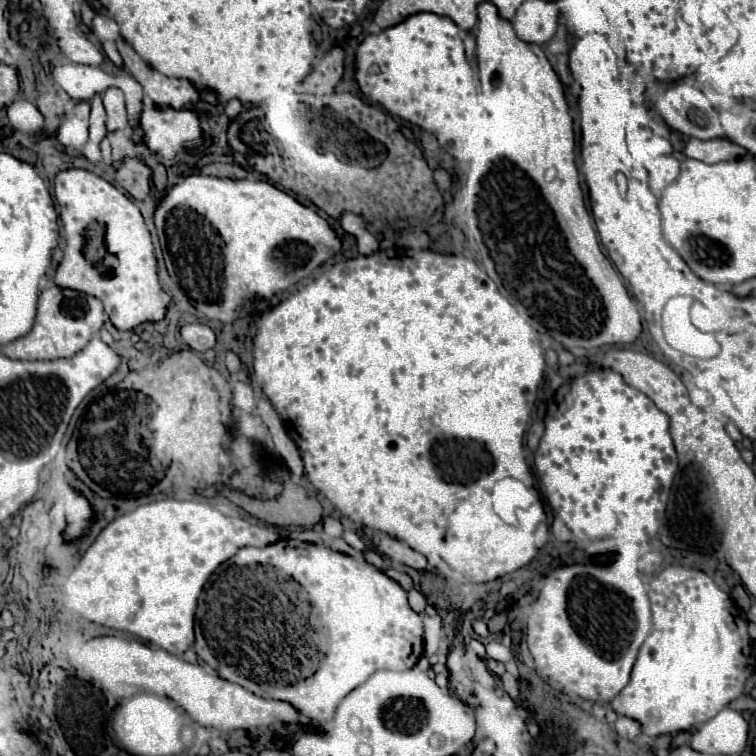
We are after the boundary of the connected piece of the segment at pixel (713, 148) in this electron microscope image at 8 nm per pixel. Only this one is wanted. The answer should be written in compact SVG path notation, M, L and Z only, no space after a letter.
M690 139L684 149L686 157L704 161L704 163L718 163L718 161L732 161L744 157L748 151L730 139Z

